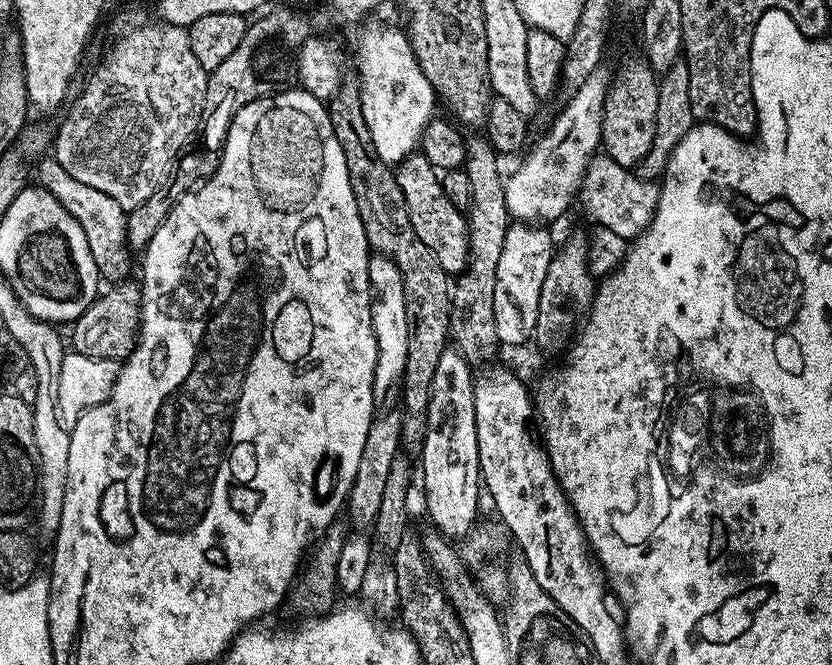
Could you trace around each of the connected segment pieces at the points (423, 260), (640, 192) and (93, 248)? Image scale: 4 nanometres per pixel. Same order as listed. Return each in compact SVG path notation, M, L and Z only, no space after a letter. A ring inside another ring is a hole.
M345 79L331 100L327 101L330 126L334 126L334 138L342 146L346 157L346 174L350 174L350 190L354 190L354 202L358 206L358 218L366 230L369 249L381 256L388 256L398 266L402 274L402 286L406 290L408 303L408 321L412 323L410 350L406 354L404 371L404 429L402 441L405 445L420 446L426 434L428 407L430 406L430 384L434 382L434 370L438 367L438 358L442 350L449 347L451 326L452 293L450 276L442 270L434 250L418 238L410 214L406 210L406 198L402 198L402 186L398 186L395 171L374 150L374 138L370 138L370 126L362 114L360 86L355 79Z
M598 154L584 172L578 196L595 225L610 229L623 240L631 241L643 233L652 221L660 197L660 186L657 181L638 178L635 171L620 166L606 154Z
M55 158L44 160L36 168L35 183L46 189L82 226L86 233L86 242L90 242L90 254L94 254L94 262L98 266L101 277L108 282L123 282L129 279L128 271L132 268L130 251L130 231L126 210L114 198L102 194L102 190L94 190L94 186L86 186L86 182L78 182L61 166Z

